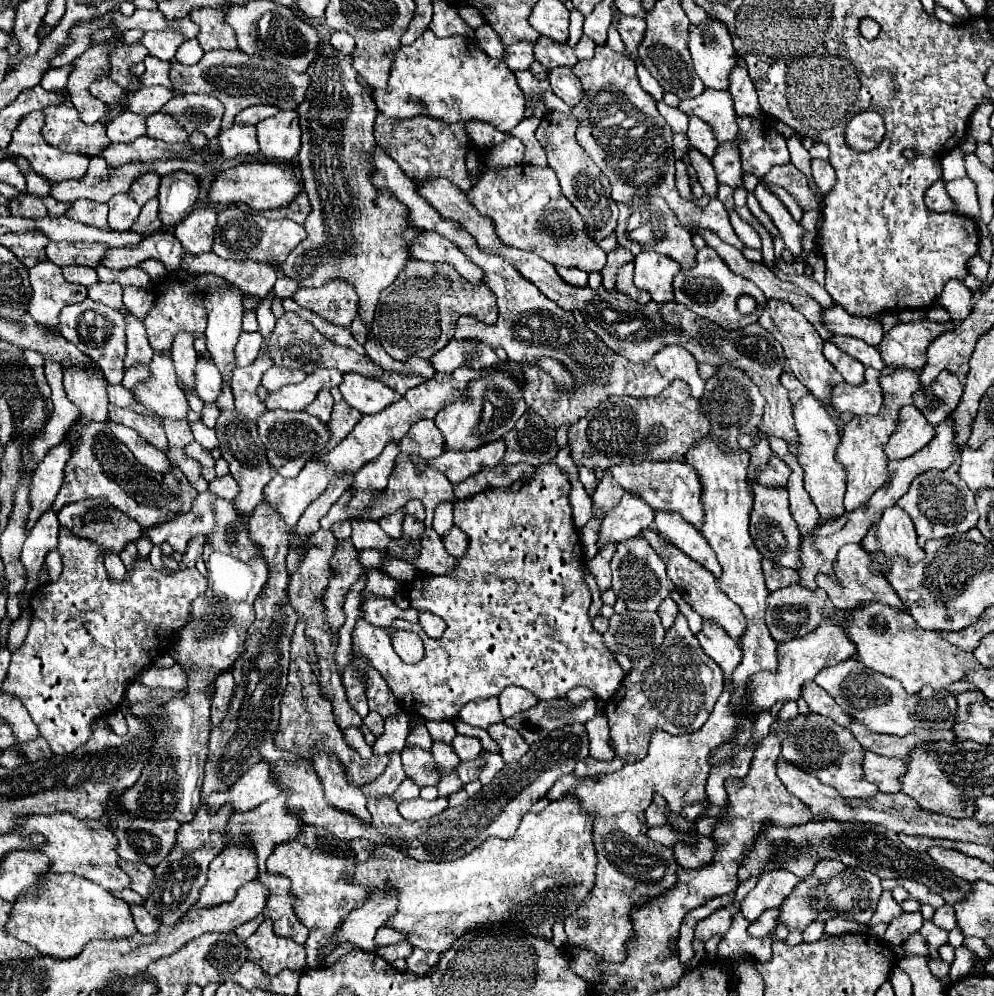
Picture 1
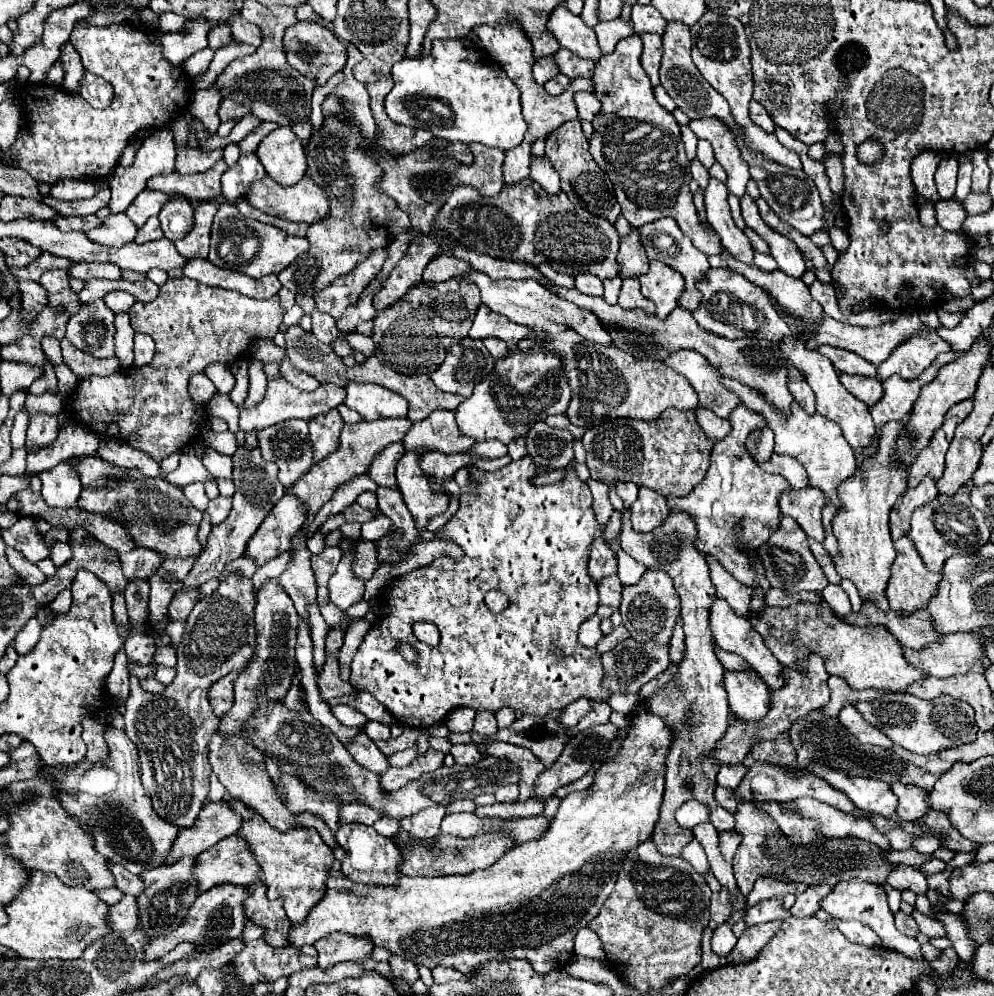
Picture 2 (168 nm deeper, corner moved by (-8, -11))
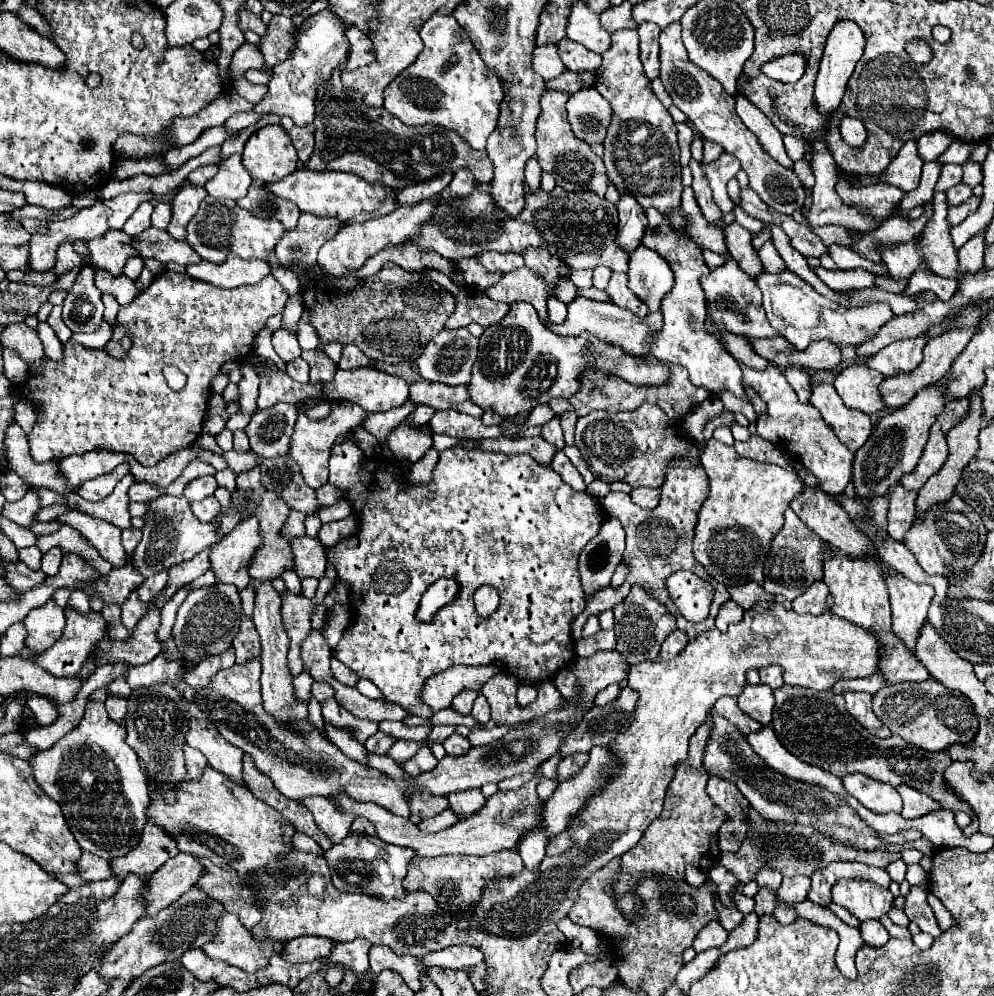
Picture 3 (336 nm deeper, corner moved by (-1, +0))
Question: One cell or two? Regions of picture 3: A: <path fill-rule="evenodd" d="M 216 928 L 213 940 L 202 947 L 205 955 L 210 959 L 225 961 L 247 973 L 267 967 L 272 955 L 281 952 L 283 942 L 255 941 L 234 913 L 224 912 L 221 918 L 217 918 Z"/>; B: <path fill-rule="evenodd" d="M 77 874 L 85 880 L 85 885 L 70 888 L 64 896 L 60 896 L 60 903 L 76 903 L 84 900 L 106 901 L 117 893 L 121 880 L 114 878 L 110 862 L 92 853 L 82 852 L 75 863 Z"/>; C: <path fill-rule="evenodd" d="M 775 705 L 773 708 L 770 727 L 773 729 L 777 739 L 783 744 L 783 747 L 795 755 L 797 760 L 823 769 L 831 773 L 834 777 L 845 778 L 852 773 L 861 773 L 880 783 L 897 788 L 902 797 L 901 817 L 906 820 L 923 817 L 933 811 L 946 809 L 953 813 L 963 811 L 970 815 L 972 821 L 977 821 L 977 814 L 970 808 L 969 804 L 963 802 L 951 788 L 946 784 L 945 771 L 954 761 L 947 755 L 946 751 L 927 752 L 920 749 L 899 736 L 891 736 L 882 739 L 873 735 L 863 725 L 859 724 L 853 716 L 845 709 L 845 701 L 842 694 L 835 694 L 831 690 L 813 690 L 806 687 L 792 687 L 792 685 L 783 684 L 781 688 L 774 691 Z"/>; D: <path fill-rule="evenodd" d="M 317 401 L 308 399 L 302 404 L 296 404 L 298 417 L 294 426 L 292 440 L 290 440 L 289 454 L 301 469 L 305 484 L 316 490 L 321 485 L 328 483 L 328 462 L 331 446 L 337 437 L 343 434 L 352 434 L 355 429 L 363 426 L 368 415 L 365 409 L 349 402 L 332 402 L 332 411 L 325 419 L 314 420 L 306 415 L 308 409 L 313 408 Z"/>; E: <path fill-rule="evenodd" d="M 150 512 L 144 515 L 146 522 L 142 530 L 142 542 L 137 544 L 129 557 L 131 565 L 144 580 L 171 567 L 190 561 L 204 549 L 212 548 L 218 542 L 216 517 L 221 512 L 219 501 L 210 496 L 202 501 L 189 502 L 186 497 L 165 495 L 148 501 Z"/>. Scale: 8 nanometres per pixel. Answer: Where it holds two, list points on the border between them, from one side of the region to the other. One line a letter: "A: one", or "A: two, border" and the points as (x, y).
A: one
B: two, border (113, 878), (109, 877), (85, 882)
C: two, border (897, 788), (901, 784), (912, 786), (928, 794), (942, 807)
D: one
E: two, border (190, 502), (190, 509), (199, 520), (215, 520)

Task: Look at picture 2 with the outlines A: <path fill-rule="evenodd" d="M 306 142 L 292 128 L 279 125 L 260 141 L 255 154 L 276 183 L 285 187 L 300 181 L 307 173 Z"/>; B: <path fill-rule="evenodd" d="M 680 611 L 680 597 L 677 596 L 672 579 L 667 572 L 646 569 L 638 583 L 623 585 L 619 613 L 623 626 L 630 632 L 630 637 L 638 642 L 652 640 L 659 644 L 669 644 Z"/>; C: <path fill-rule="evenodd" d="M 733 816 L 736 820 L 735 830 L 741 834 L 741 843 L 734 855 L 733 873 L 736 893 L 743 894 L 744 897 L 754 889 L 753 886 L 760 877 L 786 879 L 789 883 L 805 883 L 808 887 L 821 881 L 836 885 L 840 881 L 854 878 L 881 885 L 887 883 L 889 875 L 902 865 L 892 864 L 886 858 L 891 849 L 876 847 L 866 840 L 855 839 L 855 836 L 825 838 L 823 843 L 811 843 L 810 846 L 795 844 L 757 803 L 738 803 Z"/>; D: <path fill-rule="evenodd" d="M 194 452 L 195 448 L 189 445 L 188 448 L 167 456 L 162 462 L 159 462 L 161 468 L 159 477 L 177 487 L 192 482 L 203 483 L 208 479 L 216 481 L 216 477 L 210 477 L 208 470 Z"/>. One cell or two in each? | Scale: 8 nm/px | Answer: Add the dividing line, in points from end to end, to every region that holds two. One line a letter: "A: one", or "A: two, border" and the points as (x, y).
A: one
B: one
C: one
D: two, border (179, 452), (177, 466), (165, 478)

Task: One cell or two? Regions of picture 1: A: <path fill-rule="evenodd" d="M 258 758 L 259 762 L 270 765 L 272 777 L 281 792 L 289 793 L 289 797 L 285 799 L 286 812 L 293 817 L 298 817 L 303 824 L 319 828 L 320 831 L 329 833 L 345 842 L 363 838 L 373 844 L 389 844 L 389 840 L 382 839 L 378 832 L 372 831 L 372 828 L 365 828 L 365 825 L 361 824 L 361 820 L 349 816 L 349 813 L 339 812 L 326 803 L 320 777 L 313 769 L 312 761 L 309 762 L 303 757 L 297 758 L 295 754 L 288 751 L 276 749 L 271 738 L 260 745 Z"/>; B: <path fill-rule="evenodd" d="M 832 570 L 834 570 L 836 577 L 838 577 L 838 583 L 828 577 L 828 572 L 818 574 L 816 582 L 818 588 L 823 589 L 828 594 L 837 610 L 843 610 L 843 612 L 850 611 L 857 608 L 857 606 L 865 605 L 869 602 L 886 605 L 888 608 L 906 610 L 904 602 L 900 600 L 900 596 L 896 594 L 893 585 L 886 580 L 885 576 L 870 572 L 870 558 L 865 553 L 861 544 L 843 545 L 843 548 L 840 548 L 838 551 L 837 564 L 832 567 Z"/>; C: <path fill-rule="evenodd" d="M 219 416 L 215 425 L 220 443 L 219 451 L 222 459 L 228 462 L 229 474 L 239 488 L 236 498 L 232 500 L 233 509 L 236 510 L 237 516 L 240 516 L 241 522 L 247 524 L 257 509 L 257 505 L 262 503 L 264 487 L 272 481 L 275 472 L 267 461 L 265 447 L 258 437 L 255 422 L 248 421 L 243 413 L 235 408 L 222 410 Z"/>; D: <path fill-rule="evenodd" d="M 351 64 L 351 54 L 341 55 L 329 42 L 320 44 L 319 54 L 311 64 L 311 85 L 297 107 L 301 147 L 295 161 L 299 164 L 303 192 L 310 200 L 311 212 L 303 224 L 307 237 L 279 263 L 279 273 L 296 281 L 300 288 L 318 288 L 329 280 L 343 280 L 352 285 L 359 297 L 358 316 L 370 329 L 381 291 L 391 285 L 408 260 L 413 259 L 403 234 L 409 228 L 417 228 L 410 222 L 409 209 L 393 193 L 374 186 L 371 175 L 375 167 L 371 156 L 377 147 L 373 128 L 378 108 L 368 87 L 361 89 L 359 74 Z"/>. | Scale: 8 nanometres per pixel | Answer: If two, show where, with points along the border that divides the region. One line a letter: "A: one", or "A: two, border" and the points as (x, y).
A: one
B: one
C: one
D: one

